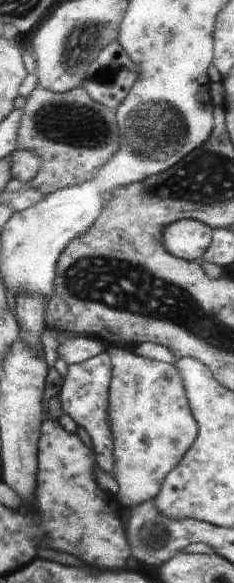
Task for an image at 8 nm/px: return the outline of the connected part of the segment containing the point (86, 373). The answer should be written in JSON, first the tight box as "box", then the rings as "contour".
{"box":[57,351,115,475],"contour":[[[106,351],[79,364],[70,364],[62,378],[62,387],[57,393],[64,415],[69,415],[78,427],[84,427],[96,452],[97,465],[112,475],[115,468],[115,439],[109,418],[109,383],[111,382],[111,357]]]}

